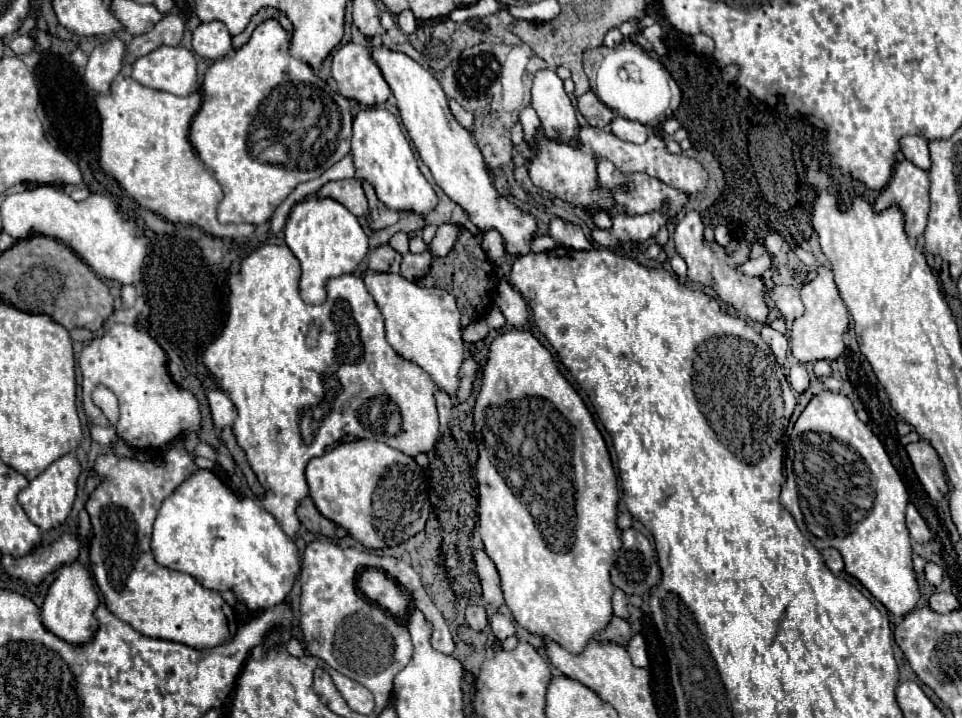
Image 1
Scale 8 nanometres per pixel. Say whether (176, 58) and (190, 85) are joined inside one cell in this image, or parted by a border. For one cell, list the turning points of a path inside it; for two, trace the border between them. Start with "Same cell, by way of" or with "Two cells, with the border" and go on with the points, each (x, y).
Same cell, by way of (191, 66)

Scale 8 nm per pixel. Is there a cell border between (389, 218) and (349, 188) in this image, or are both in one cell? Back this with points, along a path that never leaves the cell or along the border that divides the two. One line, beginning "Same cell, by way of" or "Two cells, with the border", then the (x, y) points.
Two cells, with the border (361, 180), (361, 184), (369, 205), (368, 214), (365, 216), (363, 220)

